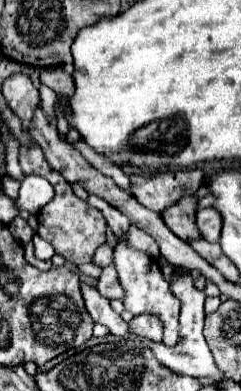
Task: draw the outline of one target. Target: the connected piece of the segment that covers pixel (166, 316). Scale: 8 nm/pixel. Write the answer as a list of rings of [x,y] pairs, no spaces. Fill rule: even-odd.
[[[123,241],[117,243],[115,247],[115,267],[121,279],[121,285],[125,287],[125,297],[123,297],[123,305],[127,311],[131,311],[133,315],[141,315],[141,313],[153,313],[159,315],[163,325],[165,325],[165,335],[163,335],[163,343],[165,345],[173,345],[177,343],[177,335],[179,335],[179,309],[181,309],[181,301],[171,293],[169,283],[165,281],[161,267],[157,265],[157,261],[153,261],[149,255],[129,249]]]

